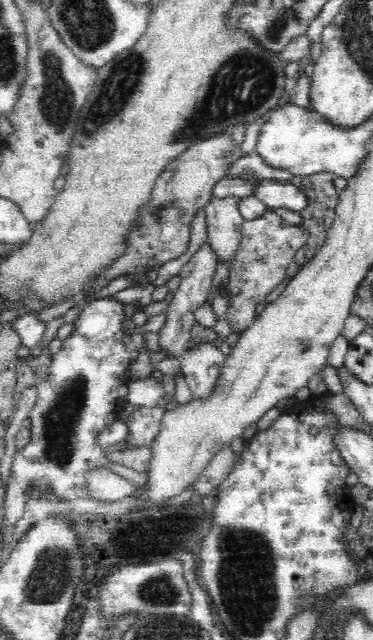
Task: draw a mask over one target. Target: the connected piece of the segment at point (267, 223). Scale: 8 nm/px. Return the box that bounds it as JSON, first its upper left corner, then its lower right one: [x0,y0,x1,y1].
[211,211,310,336]

